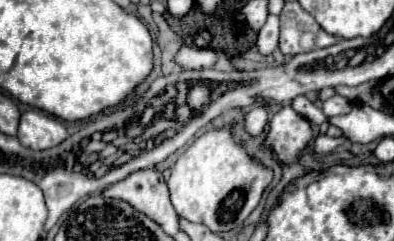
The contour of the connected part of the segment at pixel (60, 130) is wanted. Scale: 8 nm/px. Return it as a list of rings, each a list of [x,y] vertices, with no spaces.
[[[32,109],[20,115],[16,137],[28,149],[40,151],[40,149],[50,149],[54,145],[60,145],[68,137],[68,131],[58,119],[48,117],[48,113],[44,111]]]

